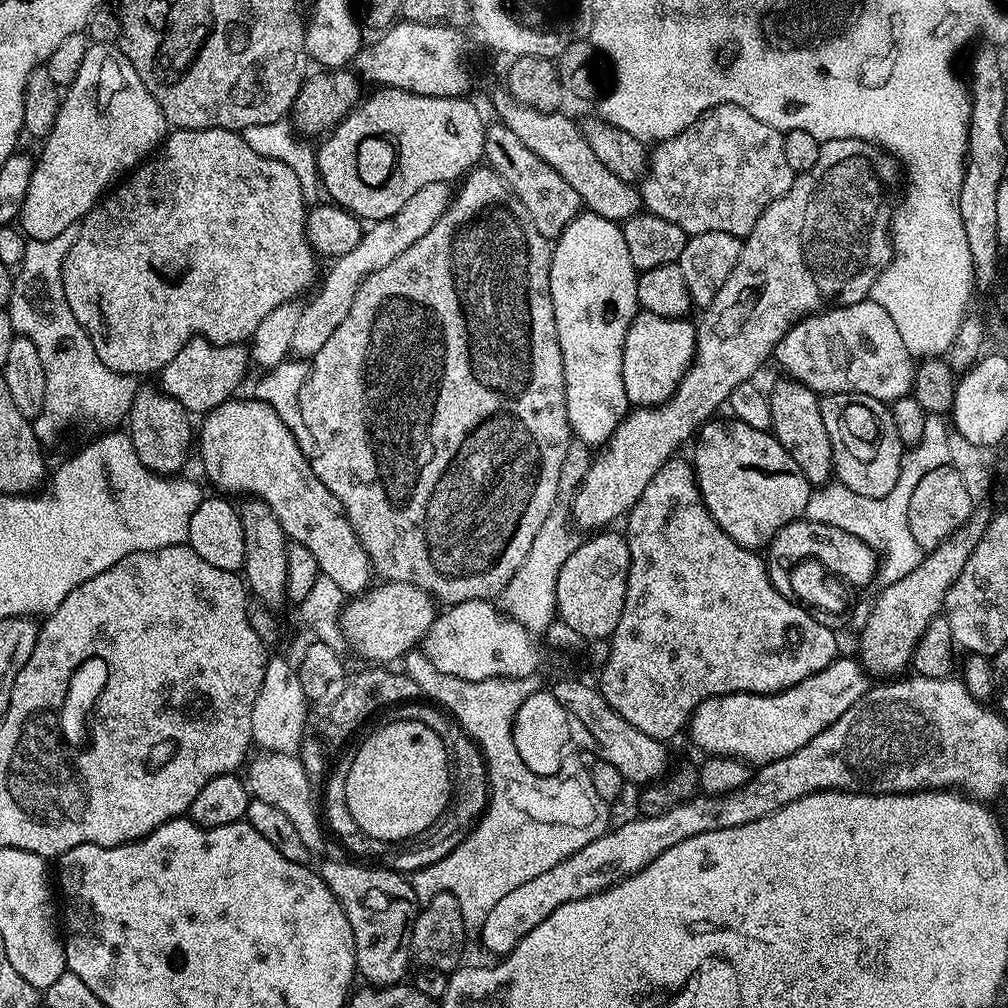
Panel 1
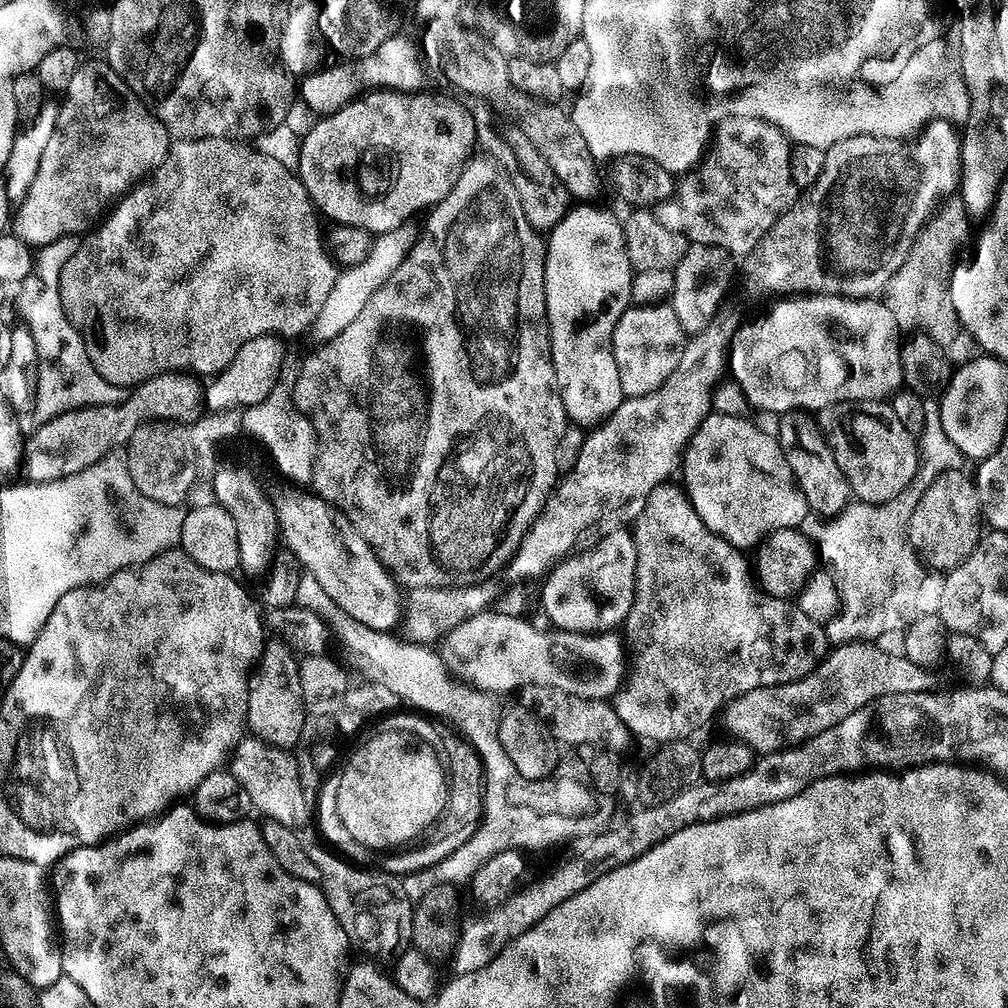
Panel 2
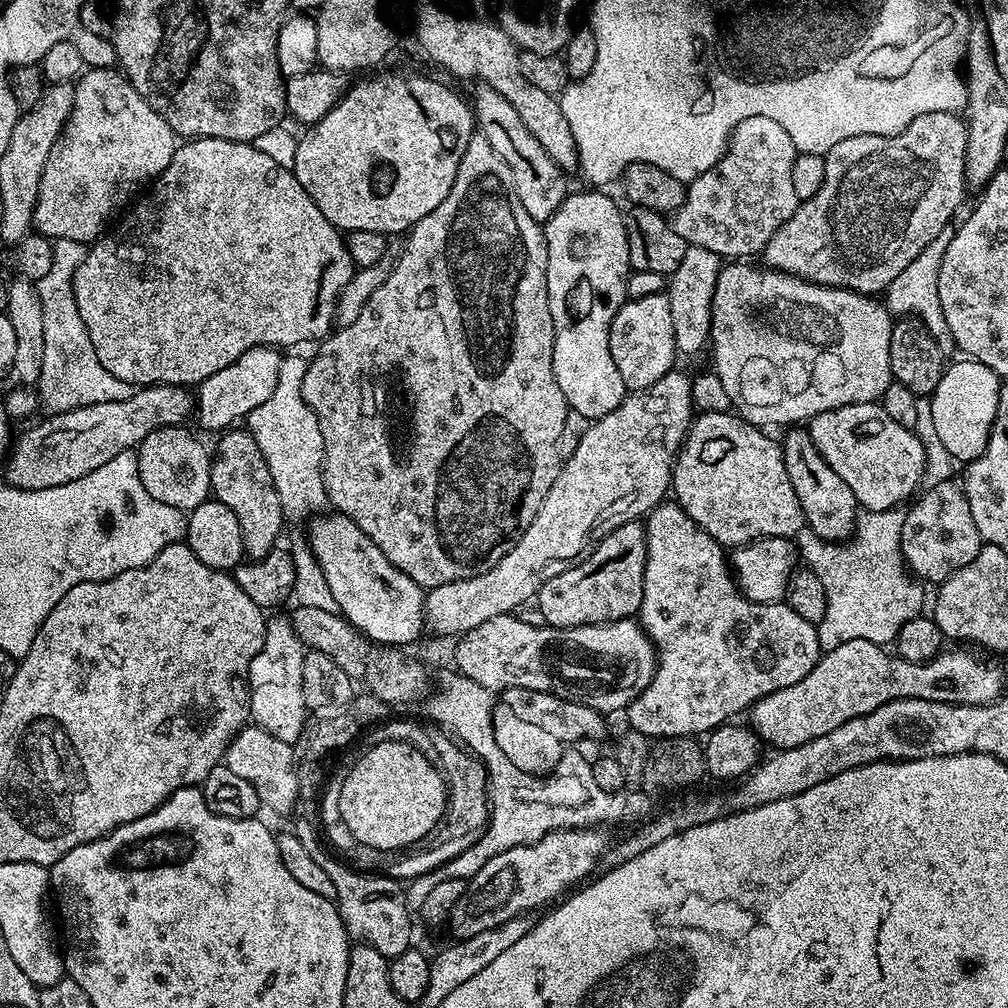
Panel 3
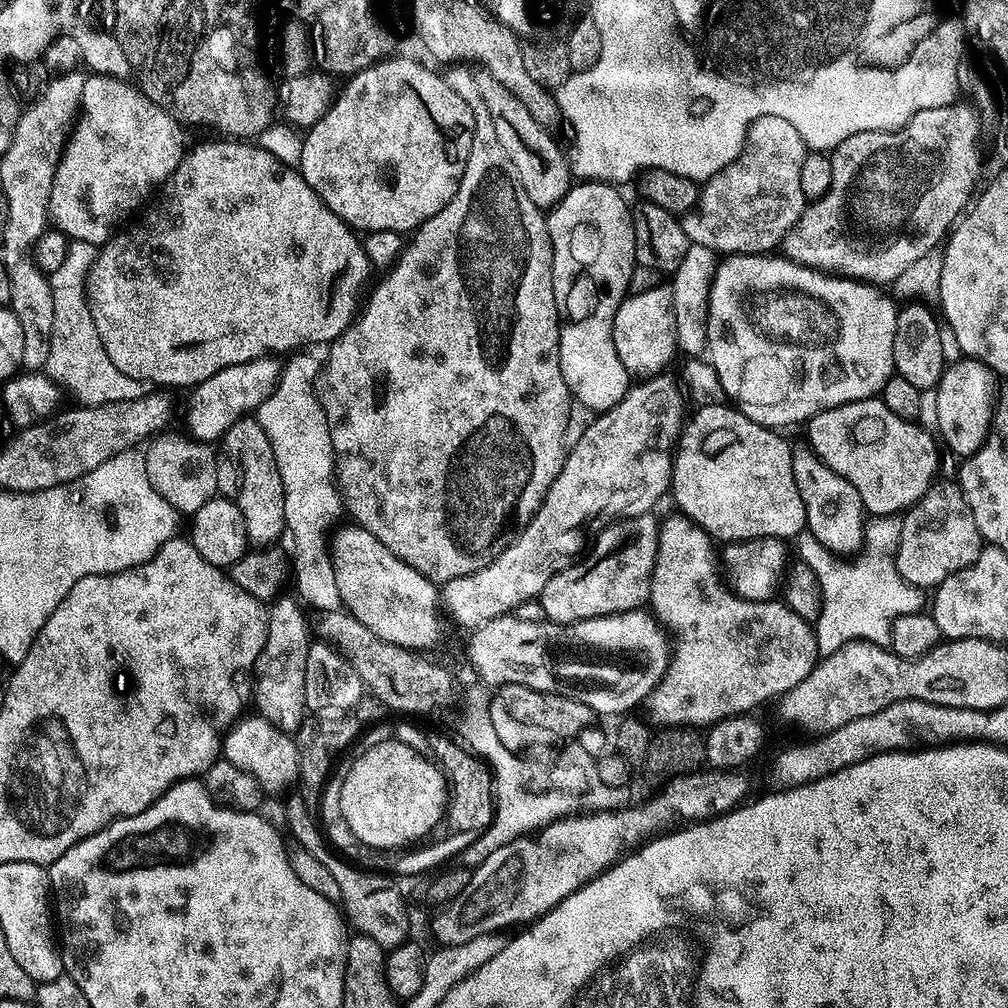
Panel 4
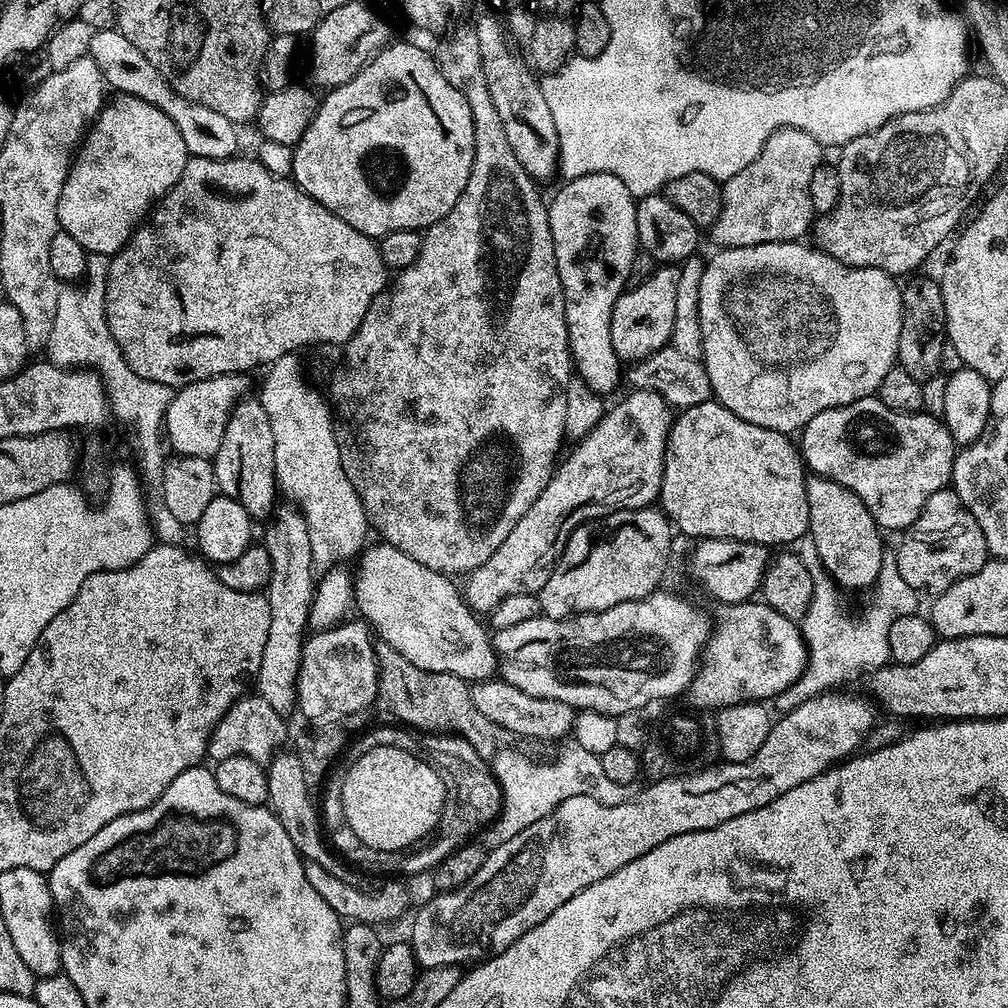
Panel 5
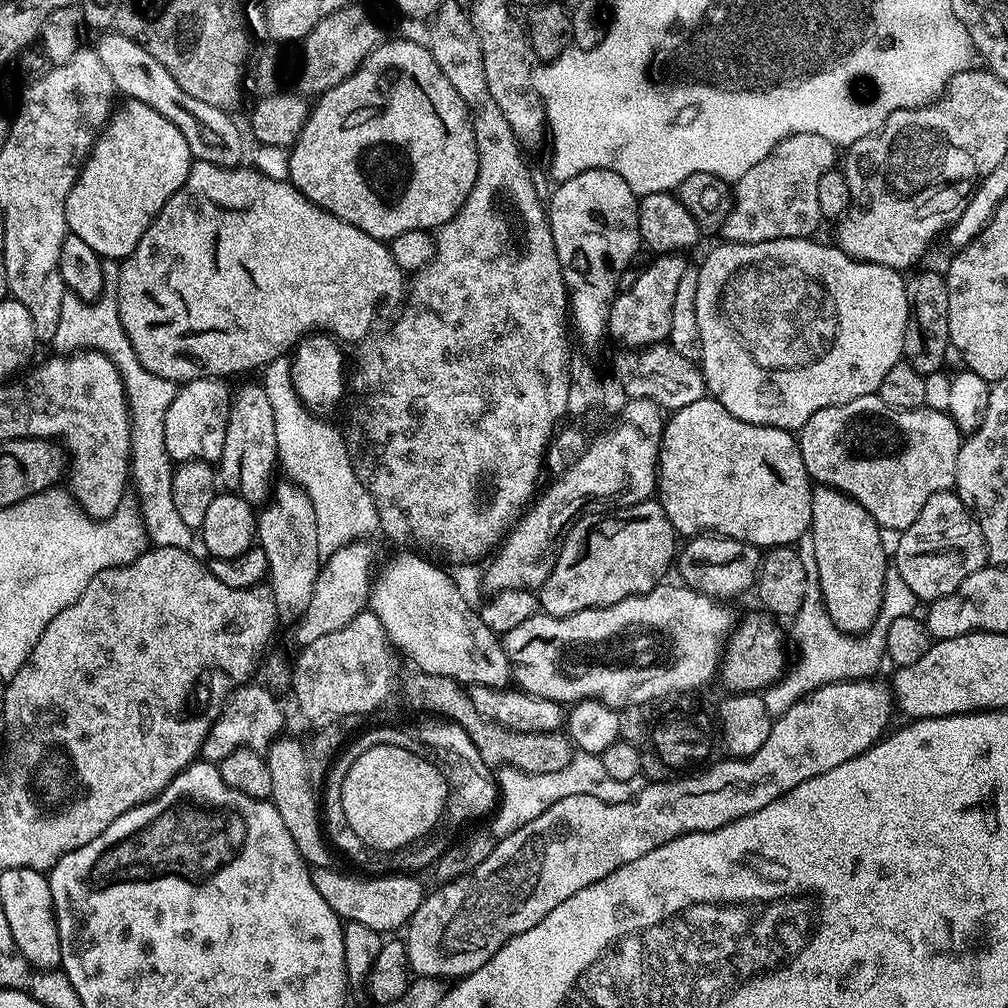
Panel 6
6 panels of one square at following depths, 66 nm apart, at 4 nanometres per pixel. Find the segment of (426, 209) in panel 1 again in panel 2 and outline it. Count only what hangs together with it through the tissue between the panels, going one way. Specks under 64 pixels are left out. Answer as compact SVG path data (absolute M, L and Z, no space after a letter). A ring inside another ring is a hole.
M407 222L389 232L379 233L373 239L366 258L362 258L357 264L347 265L343 270L337 271L336 281L330 294L322 302L322 308L318 310L310 327L310 336L312 334L316 342L333 340L338 334L342 334L342 330L346 330L346 326L350 326L350 322L358 316L362 306L370 300L370 294L374 294L374 290L378 286L382 286L382 282L386 282L386 278L390 278L390 274L394 270L398 270L398 266L402 266L406 254L414 246L418 235L417 225L413 224Z

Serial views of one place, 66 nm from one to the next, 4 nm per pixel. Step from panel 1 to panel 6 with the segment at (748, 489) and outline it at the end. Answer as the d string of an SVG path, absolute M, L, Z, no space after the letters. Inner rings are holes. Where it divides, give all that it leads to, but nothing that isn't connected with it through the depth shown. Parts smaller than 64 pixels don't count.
M716 398L690 402L690 406L675 409L664 421L664 433L660 439L660 458L658 461L658 499L681 537L691 538L701 534L728 536L731 540L746 542L761 550L795 545L796 541L802 538L802 534L809 532L812 526L813 487L813 481L802 462L800 441L789 429L742 422L738 418L734 418L734 414L730 414L730 410L726 410L724 403Z

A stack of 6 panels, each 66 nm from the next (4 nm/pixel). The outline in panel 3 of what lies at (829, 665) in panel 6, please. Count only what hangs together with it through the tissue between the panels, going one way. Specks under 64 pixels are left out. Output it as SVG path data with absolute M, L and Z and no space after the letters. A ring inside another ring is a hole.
M897 506L857 515L854 521L856 541L849 548L830 549L828 556L820 548L808 548L805 552L803 549L803 559L805 556L809 560L807 563L823 580L825 616L818 631L824 652L851 640L891 645L901 625L925 611L921 585L910 575L900 553L904 513L905 509Z

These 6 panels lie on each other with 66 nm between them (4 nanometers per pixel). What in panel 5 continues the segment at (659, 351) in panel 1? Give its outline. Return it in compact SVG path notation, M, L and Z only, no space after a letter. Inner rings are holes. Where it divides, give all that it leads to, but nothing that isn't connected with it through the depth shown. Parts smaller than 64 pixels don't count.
M660 266L652 276L644 278L640 285L628 288L618 298L610 318L610 342L614 346L617 356L624 362L644 360L650 354L669 347L672 331L674 330L674 305L678 294L679 267Z

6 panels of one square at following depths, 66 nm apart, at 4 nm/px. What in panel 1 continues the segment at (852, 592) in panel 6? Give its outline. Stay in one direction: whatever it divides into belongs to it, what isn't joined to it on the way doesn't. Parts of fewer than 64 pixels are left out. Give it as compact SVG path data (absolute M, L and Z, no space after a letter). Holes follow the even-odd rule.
M784 378L768 396L768 405L772 411L770 431L784 447L786 454L798 462L798 470L806 474L809 484L813 486L823 486L834 476L830 434L826 434L826 422L822 422L820 402L821 397L817 393L791 378Z

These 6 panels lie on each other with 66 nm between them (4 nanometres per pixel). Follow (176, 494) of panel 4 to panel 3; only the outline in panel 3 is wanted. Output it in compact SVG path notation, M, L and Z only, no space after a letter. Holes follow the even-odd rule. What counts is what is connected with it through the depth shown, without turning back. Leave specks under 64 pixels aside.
M184 426L156 428L146 434L134 452L140 481L150 498L158 498L158 502L166 502L166 506L179 508L185 514L198 507L203 500L209 499L212 491L209 449L207 452L203 442L195 440L186 429Z

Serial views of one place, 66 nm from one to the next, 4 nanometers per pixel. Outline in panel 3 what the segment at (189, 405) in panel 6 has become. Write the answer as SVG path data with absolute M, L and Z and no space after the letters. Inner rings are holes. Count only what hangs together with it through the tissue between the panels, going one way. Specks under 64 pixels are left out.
M275 347L251 348L246 350L246 354L230 362L226 370L210 374L210 378L198 385L198 391L194 396L194 412L197 417L200 415L201 426L228 430L247 418L258 406L262 406L262 402L266 402L266 398L274 394L274 386L278 386L281 359L281 353Z

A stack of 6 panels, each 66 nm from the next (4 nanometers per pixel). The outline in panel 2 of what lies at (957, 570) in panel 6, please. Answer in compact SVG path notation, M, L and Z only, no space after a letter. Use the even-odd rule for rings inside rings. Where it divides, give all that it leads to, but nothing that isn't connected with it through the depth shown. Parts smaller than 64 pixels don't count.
M961 469L938 474L924 487L908 523L908 543L929 569L951 570L976 548L982 535L980 503L973 479Z

